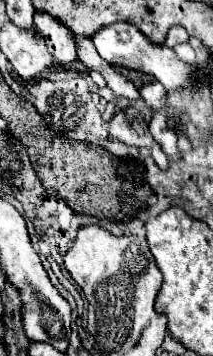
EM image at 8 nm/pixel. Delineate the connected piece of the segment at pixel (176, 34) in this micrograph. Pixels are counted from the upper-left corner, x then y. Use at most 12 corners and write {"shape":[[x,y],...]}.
{"shape":[[180,25],[168,29],[164,45],[174,47],[188,41],[188,33]]}

